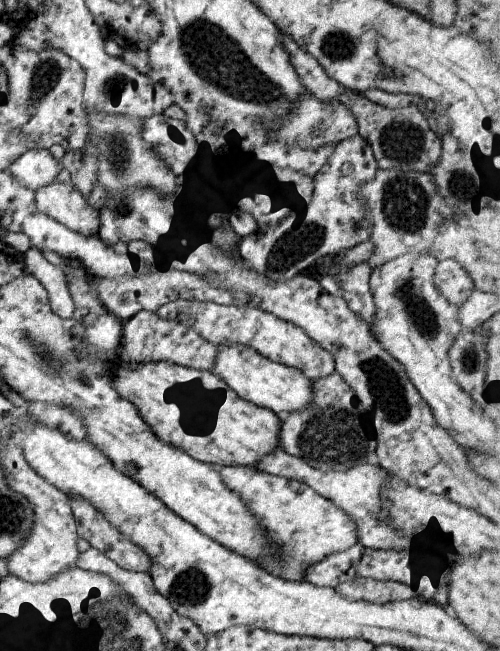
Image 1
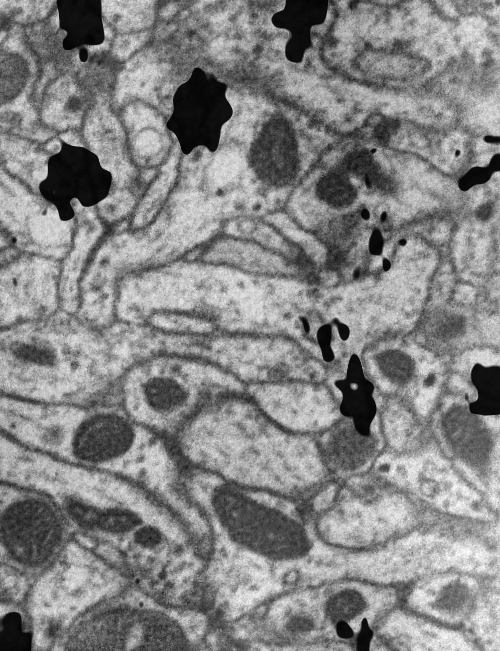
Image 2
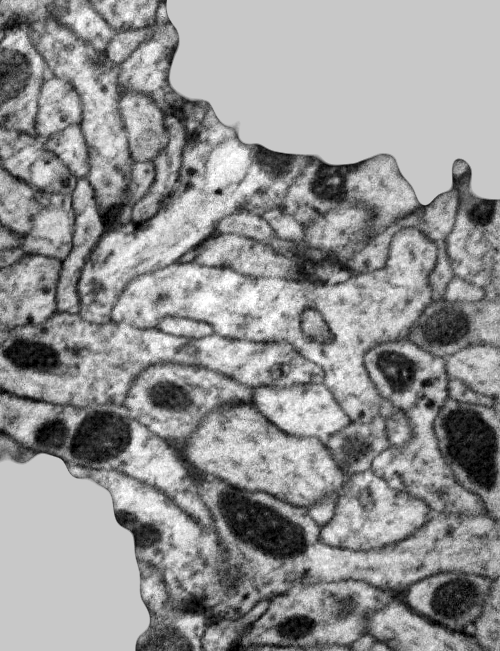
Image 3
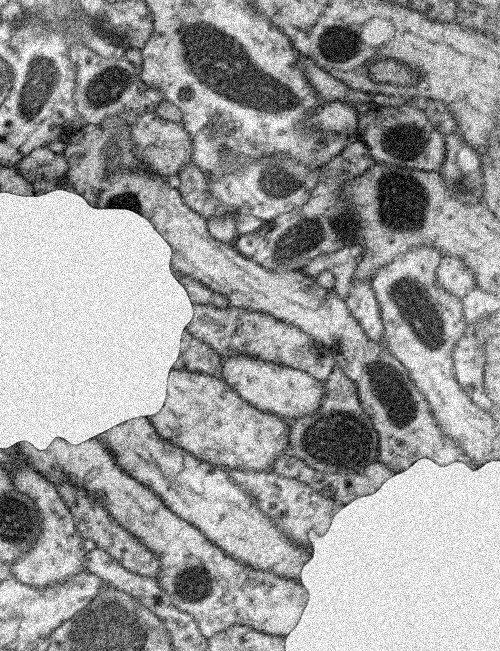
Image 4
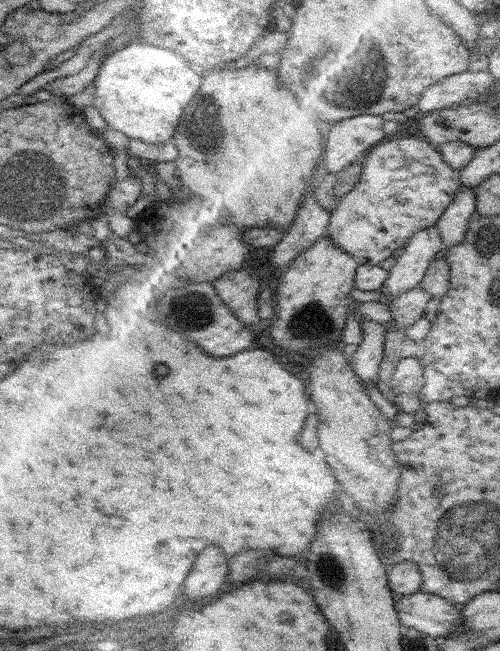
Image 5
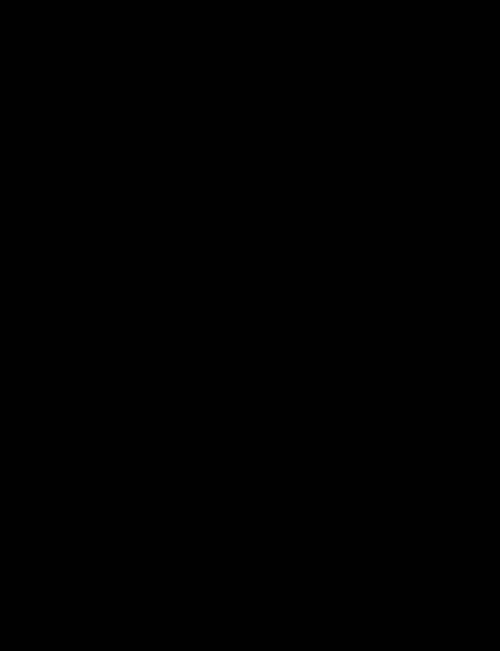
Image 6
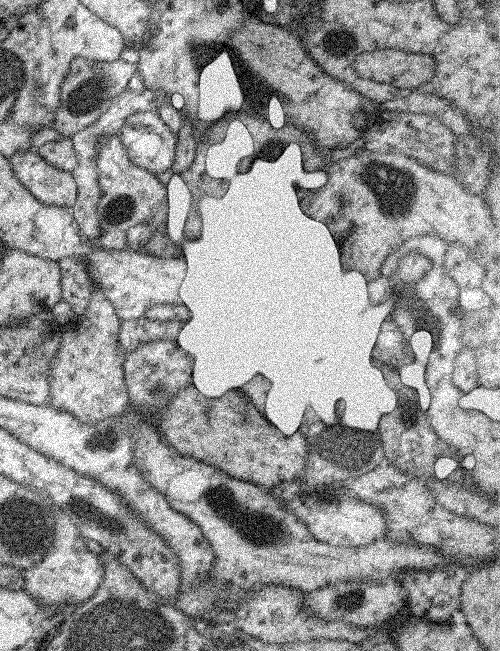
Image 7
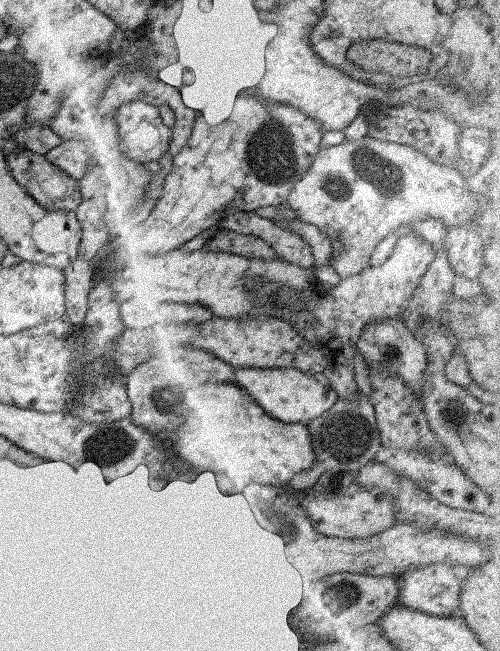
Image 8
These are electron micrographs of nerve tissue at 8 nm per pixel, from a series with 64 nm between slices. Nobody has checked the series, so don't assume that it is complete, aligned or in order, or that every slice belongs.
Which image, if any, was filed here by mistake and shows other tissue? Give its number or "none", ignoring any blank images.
5

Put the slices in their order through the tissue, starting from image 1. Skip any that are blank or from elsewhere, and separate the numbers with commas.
1, 4, 7, 8, 2, 3

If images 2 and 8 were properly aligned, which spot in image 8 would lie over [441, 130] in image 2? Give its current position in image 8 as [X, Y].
[437, 122]

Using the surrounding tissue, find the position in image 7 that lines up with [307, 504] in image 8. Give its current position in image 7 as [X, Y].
[312, 512]

